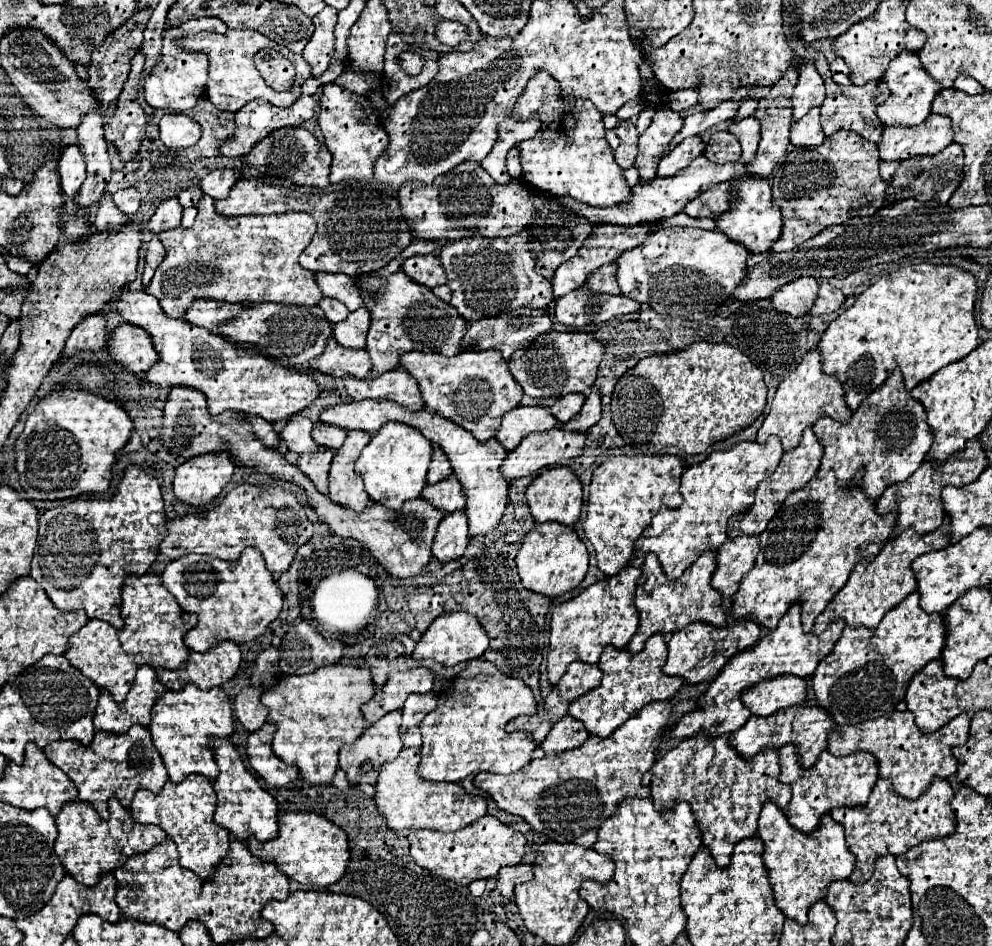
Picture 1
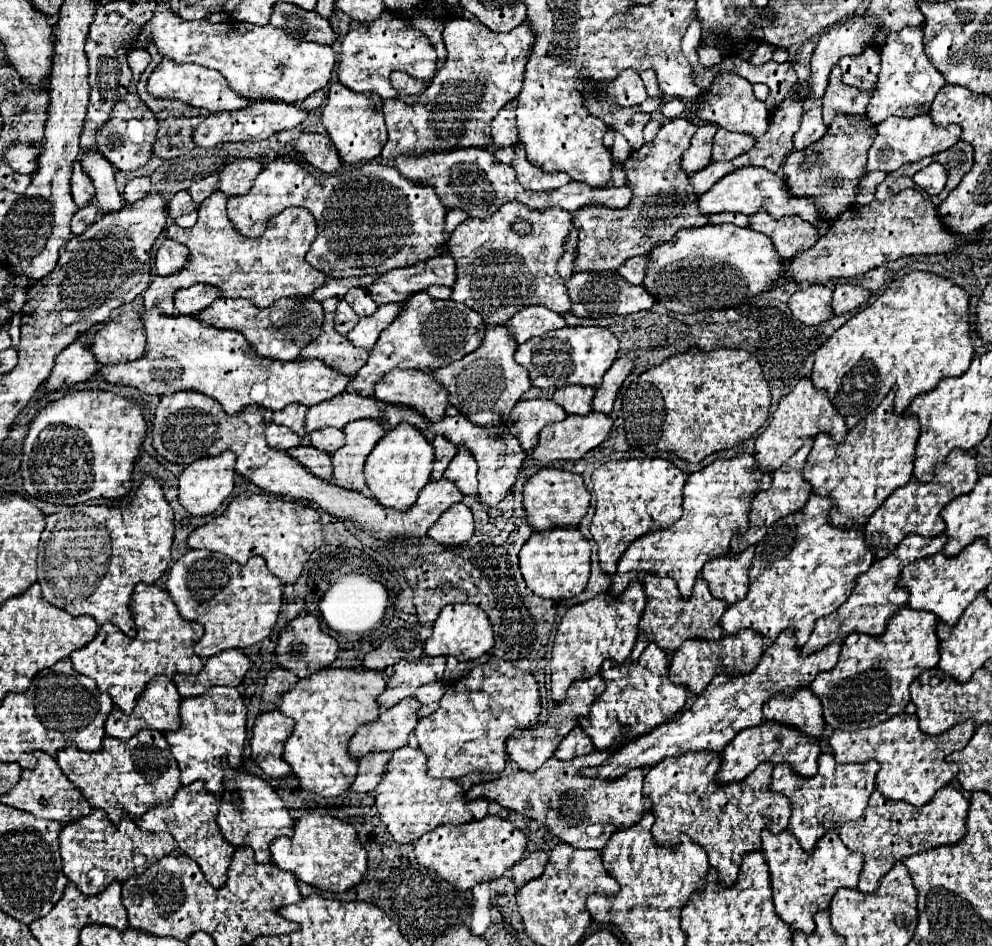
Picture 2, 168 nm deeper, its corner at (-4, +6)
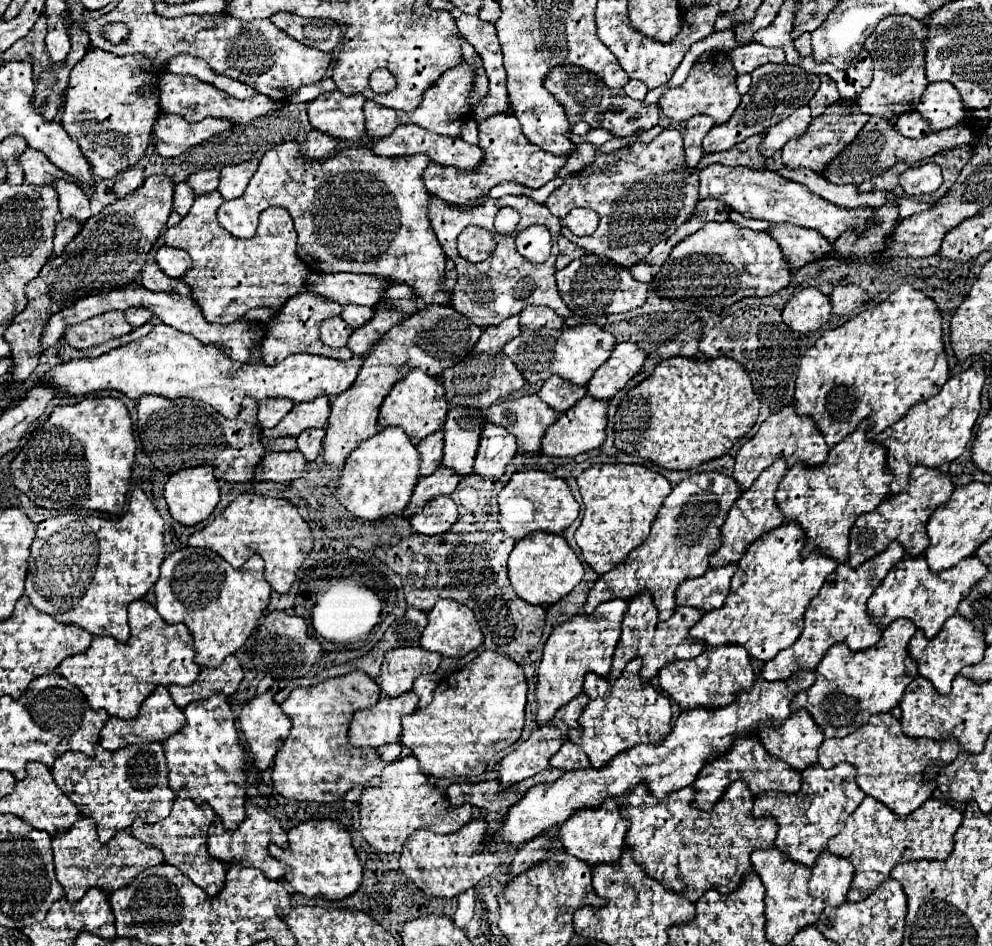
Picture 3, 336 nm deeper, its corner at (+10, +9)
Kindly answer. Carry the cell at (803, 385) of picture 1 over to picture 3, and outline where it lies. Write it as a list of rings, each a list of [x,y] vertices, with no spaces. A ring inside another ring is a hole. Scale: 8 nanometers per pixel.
[[[786,405],[778,413],[770,415],[758,429],[758,433],[738,449],[736,465],[734,465],[734,479],[738,479],[742,489],[748,489],[752,481],[776,461],[776,457],[784,457],[788,465],[794,465],[796,461],[806,461],[806,465],[820,465],[824,457],[828,457],[828,445],[824,441],[822,431],[816,427],[810,415],[798,415],[794,405]]]

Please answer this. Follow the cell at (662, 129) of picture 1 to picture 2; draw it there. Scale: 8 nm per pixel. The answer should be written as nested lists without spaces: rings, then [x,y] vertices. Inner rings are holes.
[[[676,118],[662,124],[654,144],[644,144],[626,158],[622,170],[626,172],[626,186],[632,188],[632,200],[626,208],[614,210],[602,204],[586,204],[586,208],[572,214],[572,222],[580,234],[574,272],[618,270],[628,258],[650,254],[654,244],[672,240],[678,230],[710,224],[708,216],[698,208],[698,196],[690,188],[688,174],[680,166],[682,154],[690,146],[696,130],[696,124]]]

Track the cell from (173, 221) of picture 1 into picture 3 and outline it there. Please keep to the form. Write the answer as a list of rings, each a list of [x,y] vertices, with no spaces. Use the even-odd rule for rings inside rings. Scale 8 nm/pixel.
[[[178,183],[178,185],[174,187],[174,211],[184,217],[184,215],[190,211],[192,201],[194,201],[192,189],[188,189],[186,183]]]

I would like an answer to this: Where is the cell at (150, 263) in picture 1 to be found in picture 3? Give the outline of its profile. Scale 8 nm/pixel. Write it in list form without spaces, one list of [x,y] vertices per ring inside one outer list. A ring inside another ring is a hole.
[[[162,245],[154,251],[154,259],[158,267],[168,275],[168,277],[182,277],[188,271],[188,265],[192,265],[190,257],[186,251]]]

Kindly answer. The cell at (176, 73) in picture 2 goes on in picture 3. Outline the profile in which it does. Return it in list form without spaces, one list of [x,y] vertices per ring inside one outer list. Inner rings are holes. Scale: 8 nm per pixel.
[[[164,71],[160,77],[160,107],[162,107],[162,111],[178,113],[188,121],[202,121],[204,117],[210,115],[210,117],[226,117],[226,119],[232,119],[238,123],[246,123],[246,121],[252,121],[254,117],[262,117],[262,115],[270,113],[274,107],[274,101],[264,95],[256,95],[248,101],[240,101],[240,99],[234,99],[228,93],[216,89],[212,83],[200,81],[198,77],[174,75],[170,71]]]

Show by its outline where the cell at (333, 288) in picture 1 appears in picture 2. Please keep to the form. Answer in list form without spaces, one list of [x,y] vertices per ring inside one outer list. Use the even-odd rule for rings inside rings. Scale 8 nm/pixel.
[[[352,288],[346,296],[344,296],[344,300],[350,304],[350,308],[358,314],[358,316],[370,316],[370,314],[374,314],[376,312],[376,308],[378,308],[378,304],[374,304],[374,300],[372,300],[372,296],[364,290],[364,288]]]

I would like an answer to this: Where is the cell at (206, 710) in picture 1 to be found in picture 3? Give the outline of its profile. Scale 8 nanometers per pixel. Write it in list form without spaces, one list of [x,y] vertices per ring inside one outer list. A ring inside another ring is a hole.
[[[214,693],[208,699],[192,701],[182,709],[186,717],[186,725],[162,741],[166,761],[168,761],[168,783],[172,791],[188,789],[190,797],[200,803],[208,803],[216,815],[222,819],[228,829],[236,829],[236,825],[244,819],[242,799],[246,801],[244,789],[244,749],[238,741],[238,731],[234,727],[232,709],[228,697],[224,693]]]

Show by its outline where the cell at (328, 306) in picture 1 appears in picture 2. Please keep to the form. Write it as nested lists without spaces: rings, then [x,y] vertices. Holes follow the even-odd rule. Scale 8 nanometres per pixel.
[[[340,300],[340,304],[338,304],[338,310],[336,310],[336,318],[334,318],[334,328],[336,328],[336,332],[340,334],[340,336],[346,336],[352,328],[354,328],[354,324],[358,324],[358,316],[356,316],[356,312],[346,304],[346,300]]]

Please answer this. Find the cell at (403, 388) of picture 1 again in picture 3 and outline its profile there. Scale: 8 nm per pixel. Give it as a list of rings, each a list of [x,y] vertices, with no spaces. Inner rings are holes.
[[[412,369],[408,377],[400,379],[394,383],[390,393],[384,397],[380,405],[380,415],[378,415],[378,425],[380,427],[390,427],[398,425],[404,429],[404,433],[412,441],[420,441],[426,435],[442,429],[444,419],[446,419],[446,399],[444,399],[444,387],[436,377],[426,375],[420,369]]]

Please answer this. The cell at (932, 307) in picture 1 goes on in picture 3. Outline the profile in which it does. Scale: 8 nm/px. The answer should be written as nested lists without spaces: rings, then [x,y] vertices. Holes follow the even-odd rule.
[[[904,283],[898,291],[890,293],[886,301],[860,311],[840,327],[822,333],[816,345],[812,345],[802,357],[796,377],[794,403],[800,415],[814,417],[828,447],[832,447],[836,441],[842,441],[848,433],[852,433],[852,429],[856,429],[856,425],[866,417],[870,419],[870,437],[876,437],[886,427],[894,425],[896,419],[904,417],[910,405],[936,395],[948,377],[950,367],[942,339],[942,313],[932,297],[914,289],[910,283]]]

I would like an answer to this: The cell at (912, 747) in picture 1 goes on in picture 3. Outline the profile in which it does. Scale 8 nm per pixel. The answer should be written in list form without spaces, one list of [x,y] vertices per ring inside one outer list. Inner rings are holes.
[[[880,713],[876,717],[870,717],[866,725],[862,725],[860,729],[856,729],[854,733],[842,739],[824,739],[818,749],[818,763],[828,769],[842,761],[852,763],[858,769],[856,775],[858,787],[866,795],[882,801],[896,815],[906,817],[908,813],[918,809],[922,801],[928,799],[936,789],[934,779],[930,781],[924,779],[926,767],[954,761],[958,753],[960,753],[960,743],[954,737],[940,741],[906,737],[896,717],[892,717],[890,713]]]

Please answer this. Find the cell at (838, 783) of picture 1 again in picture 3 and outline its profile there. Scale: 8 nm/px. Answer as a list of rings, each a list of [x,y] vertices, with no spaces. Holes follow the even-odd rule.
[[[838,763],[832,769],[820,765],[808,765],[802,771],[802,787],[798,793],[766,791],[754,797],[752,815],[772,815],[778,821],[778,837],[774,845],[786,853],[792,861],[814,865],[820,851],[826,849],[828,837],[840,833],[846,817],[860,805],[866,793],[856,785],[856,767],[850,763]]]

